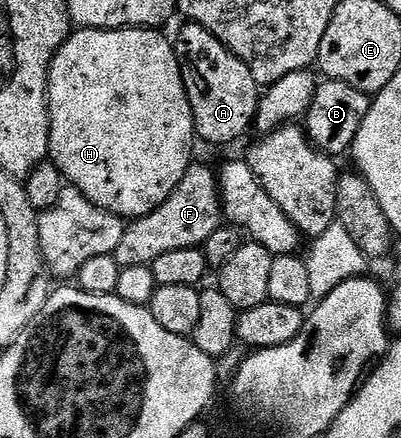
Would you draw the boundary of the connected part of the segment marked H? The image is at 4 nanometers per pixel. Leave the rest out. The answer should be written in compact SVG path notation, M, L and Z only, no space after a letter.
M79 28L64 42L62 48L51 61L51 71L47 77L47 111L51 117L50 161L62 172L64 179L74 189L80 190L97 208L107 210L124 220L146 218L148 214L158 210L165 200L181 184L185 172L193 164L191 145L197 142L195 133L195 117L189 104L187 89L183 83L183 73L179 62L175 59L175 48L170 37L155 28L128 28L125 30L88 30Z

